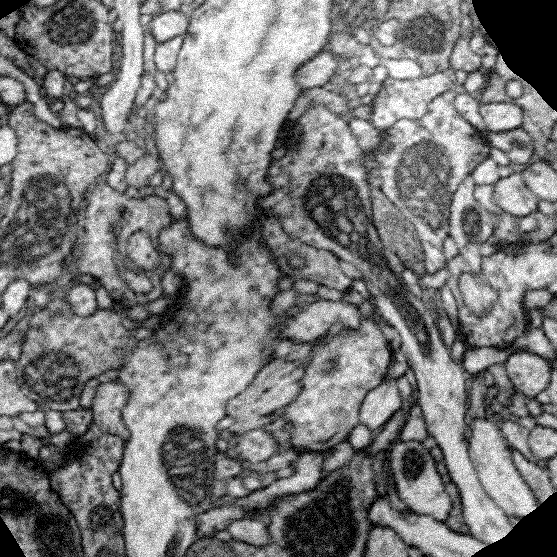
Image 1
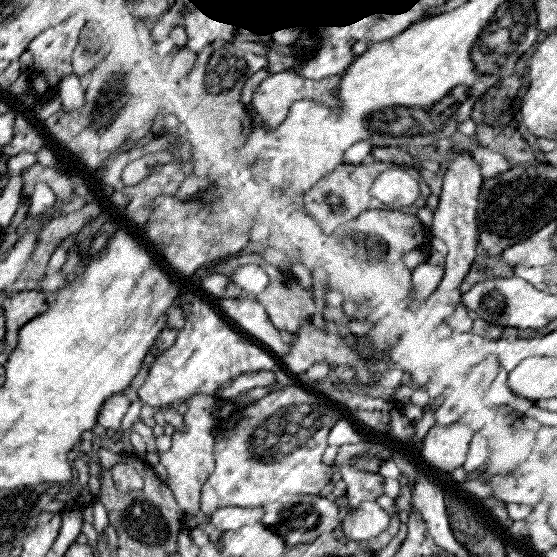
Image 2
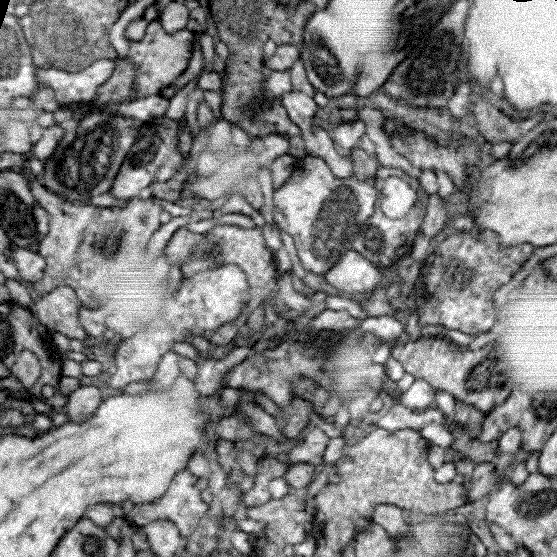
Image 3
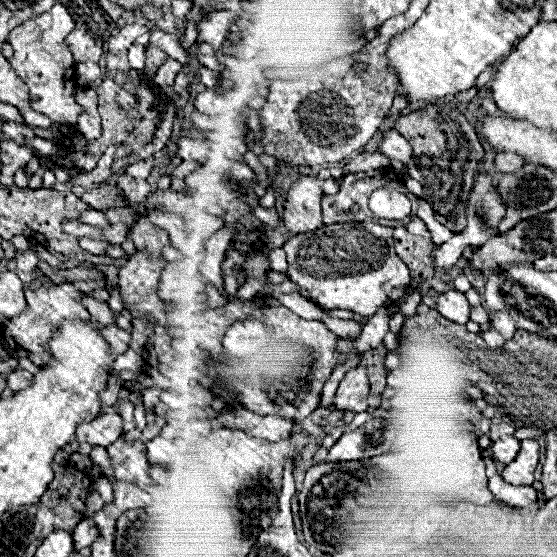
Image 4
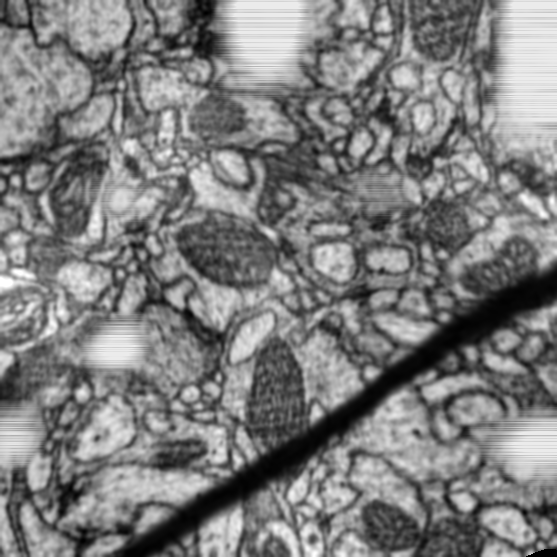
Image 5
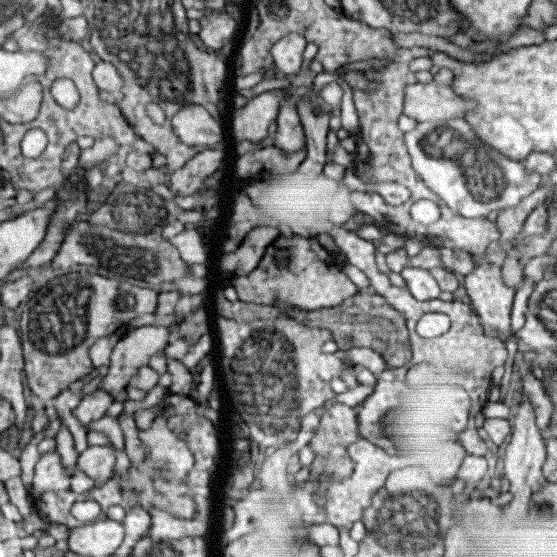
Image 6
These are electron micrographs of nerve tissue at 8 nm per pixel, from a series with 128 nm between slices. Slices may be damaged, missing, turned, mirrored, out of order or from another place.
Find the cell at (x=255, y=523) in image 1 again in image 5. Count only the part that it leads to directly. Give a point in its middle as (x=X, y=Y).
(x=37, y=175)

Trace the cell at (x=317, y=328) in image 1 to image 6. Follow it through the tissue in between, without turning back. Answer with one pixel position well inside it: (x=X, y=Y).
(x=289, y=139)

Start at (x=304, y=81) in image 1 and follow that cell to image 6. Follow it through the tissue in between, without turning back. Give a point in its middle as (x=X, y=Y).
(x=97, y=462)

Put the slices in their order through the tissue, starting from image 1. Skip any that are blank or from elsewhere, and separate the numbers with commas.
1, 2, 3, 4, 5, 6

